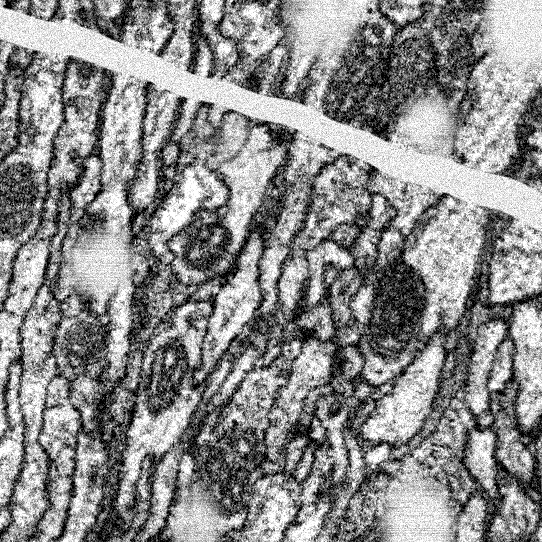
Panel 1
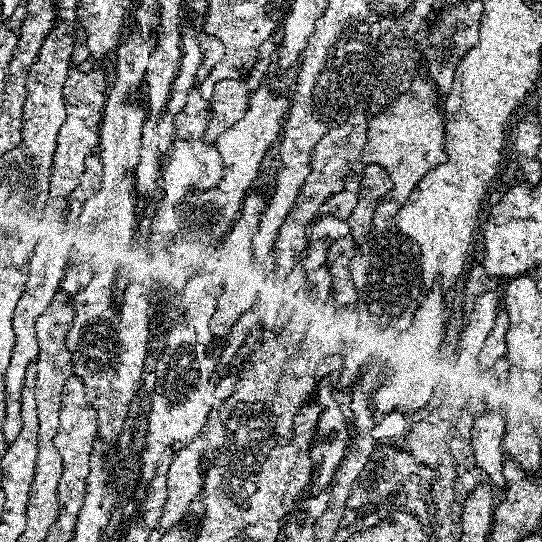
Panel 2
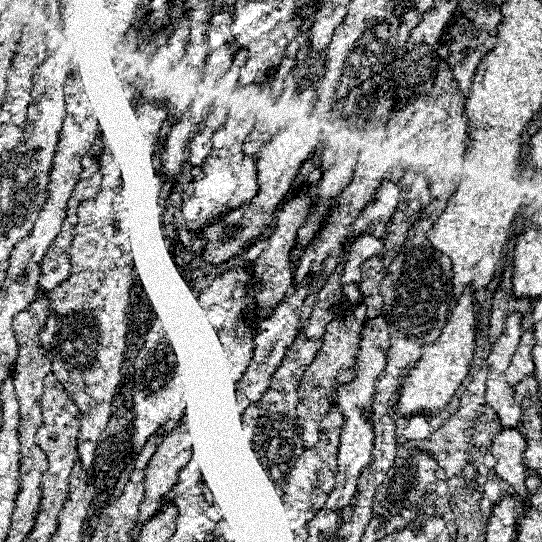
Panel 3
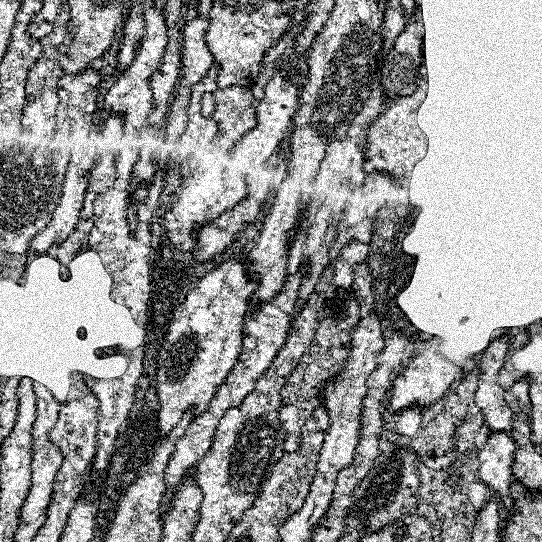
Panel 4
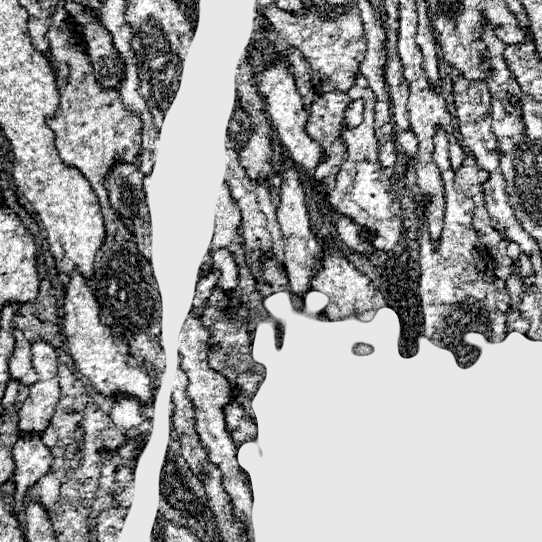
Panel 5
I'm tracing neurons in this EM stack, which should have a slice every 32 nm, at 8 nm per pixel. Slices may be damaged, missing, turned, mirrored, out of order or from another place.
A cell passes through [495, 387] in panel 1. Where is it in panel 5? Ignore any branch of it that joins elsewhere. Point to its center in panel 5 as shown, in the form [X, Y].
[19, 366]

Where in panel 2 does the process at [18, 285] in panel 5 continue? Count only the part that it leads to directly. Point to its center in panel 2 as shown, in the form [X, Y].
[528, 229]

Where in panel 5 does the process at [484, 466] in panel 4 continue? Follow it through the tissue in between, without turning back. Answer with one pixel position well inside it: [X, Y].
[31, 461]

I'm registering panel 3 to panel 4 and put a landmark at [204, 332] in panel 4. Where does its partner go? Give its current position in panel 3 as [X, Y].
[220, 329]

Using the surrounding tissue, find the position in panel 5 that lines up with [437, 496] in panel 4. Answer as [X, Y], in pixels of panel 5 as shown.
[94, 491]

